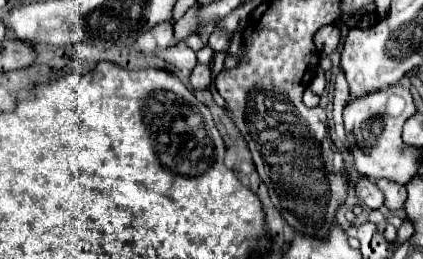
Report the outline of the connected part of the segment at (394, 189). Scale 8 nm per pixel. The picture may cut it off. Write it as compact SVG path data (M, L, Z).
M379 179L377 181L379 189L385 193L385 205L389 209L399 209L397 205L403 205L407 199L407 189L401 183L393 183L389 179Z

